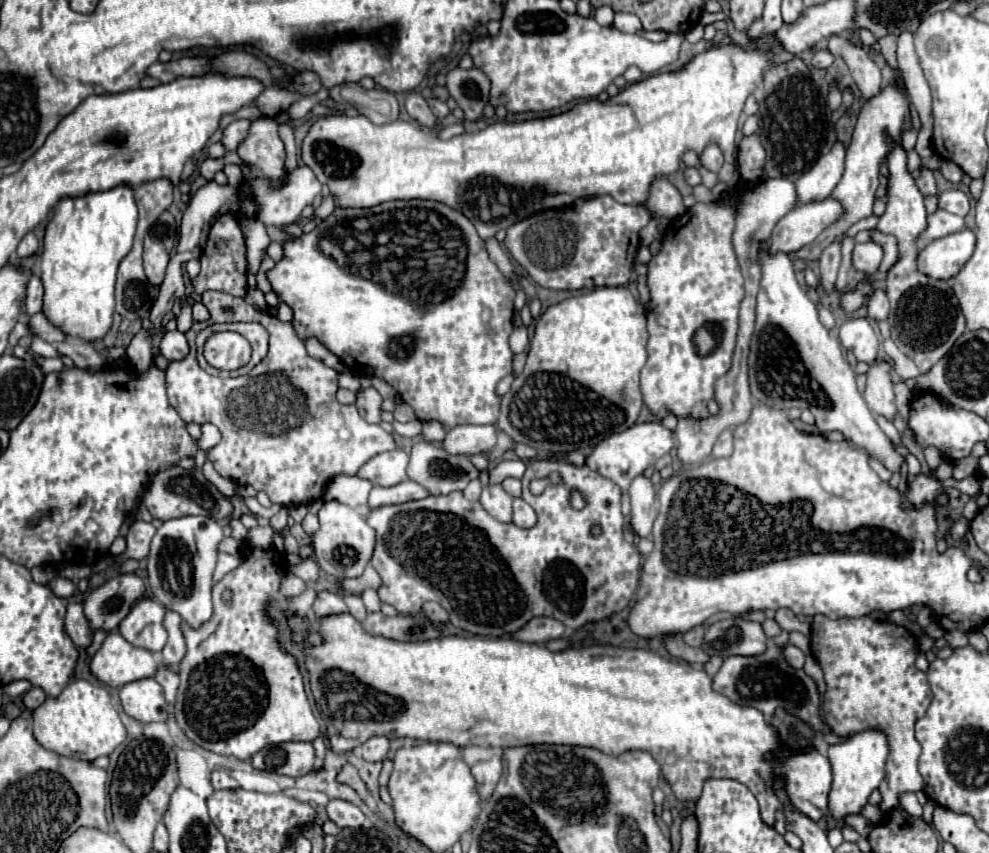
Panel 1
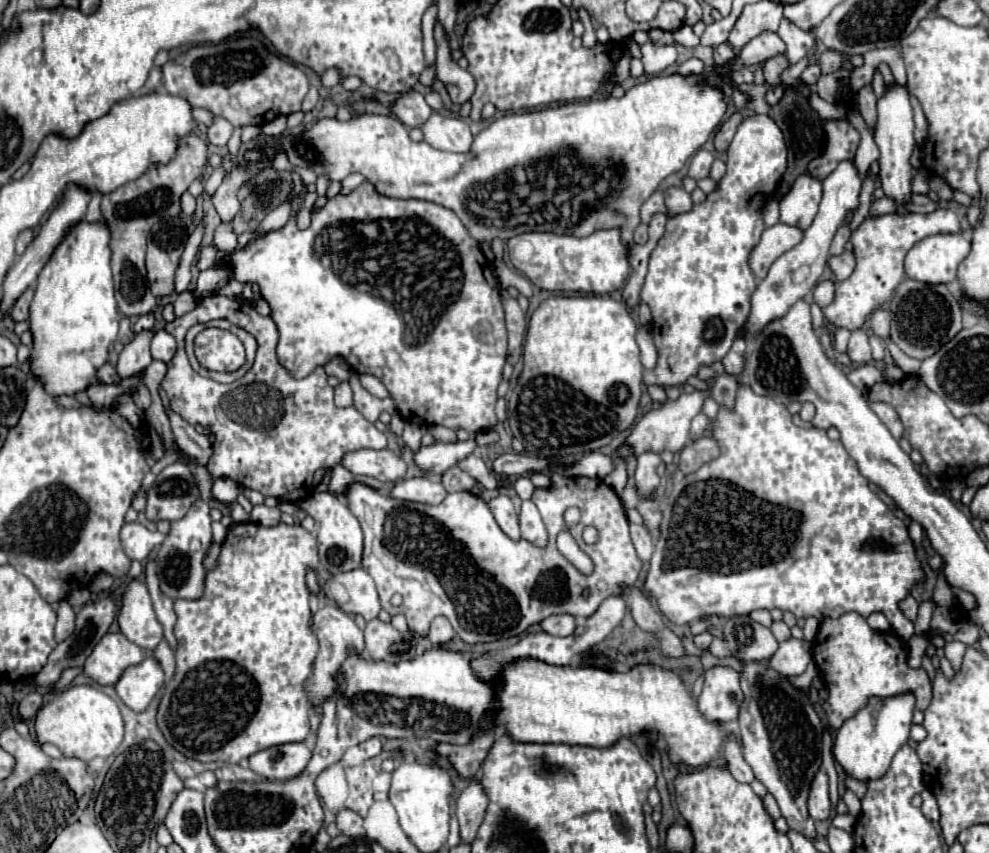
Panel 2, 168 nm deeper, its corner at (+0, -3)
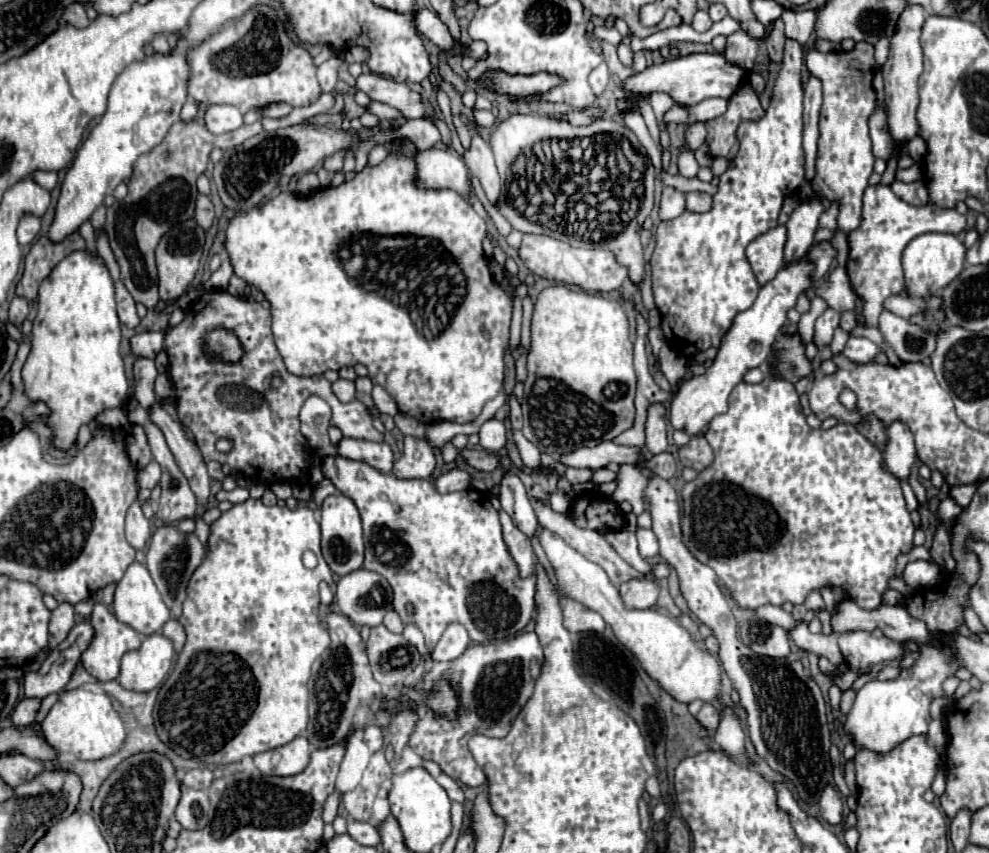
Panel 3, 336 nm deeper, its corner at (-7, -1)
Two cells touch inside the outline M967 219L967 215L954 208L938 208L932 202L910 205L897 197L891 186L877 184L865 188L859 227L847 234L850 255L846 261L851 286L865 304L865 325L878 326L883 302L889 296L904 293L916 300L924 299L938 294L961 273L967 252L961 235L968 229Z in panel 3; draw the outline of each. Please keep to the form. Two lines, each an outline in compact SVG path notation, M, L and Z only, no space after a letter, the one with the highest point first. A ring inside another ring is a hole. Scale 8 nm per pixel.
M877 184L865 188L859 227L847 234L850 255L846 261L851 286L865 304L862 312L865 325L878 326L885 299L905 293L902 253L909 241L930 232L961 236L968 229L968 225L965 226L967 219L967 215L961 215L954 208L938 208L932 202L910 205L897 197L891 186Z
M923 233L909 241L902 253L905 295L914 299L924 299L938 294L940 289L949 285L966 264L967 248L961 236L949 233Z

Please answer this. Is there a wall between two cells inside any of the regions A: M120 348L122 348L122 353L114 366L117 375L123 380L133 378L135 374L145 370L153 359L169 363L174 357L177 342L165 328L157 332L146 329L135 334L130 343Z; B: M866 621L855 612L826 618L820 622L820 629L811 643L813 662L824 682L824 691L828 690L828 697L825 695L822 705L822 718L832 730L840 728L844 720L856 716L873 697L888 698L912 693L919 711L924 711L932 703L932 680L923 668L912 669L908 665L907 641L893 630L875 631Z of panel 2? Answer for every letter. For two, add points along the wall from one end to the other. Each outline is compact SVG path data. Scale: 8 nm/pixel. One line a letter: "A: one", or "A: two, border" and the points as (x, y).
A: two, border (157, 332), (150, 339), (150, 353), (153, 358)
B: one

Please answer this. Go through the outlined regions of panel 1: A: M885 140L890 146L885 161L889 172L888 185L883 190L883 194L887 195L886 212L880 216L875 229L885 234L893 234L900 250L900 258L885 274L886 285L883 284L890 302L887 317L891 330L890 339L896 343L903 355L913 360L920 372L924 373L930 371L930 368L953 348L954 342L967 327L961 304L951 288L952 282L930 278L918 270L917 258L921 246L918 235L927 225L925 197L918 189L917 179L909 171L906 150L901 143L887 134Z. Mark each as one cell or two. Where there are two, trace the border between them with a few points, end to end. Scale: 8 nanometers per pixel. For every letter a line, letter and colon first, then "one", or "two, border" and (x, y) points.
A: one

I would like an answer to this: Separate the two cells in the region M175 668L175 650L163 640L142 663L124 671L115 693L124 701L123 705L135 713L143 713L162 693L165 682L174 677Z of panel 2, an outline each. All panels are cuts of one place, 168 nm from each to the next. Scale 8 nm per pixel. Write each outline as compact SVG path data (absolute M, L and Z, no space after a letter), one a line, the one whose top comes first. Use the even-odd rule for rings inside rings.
M163 640L155 651L152 653L153 659L156 659L159 667L162 668L164 672L165 680L170 680L174 677L176 662L175 662L175 650Z
M148 654L142 663L124 671L116 683L115 693L135 713L147 711L153 699L162 693L165 676L152 654Z

